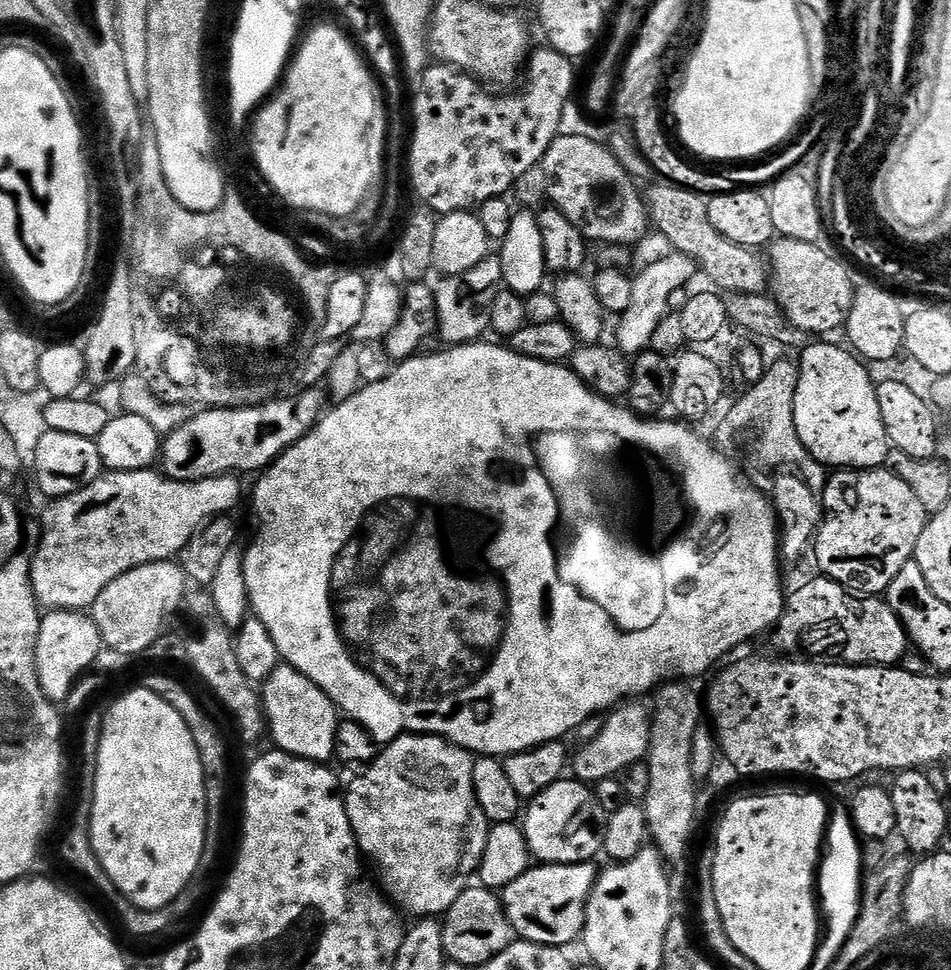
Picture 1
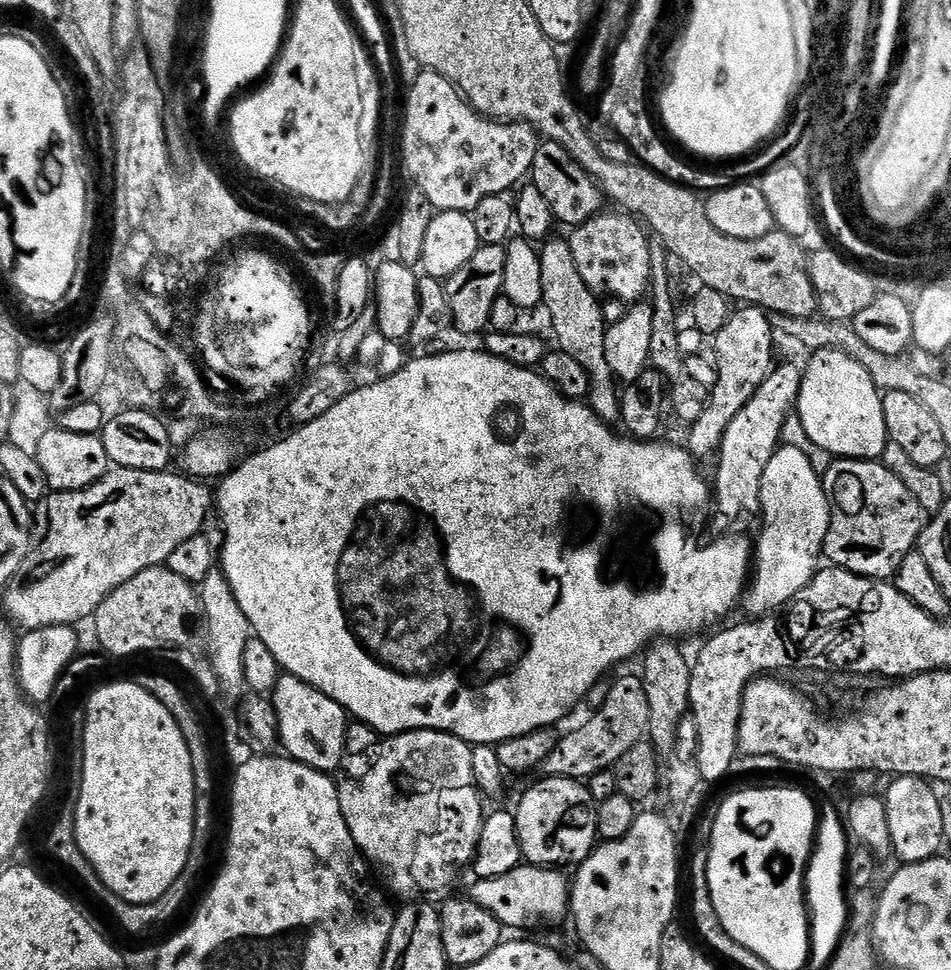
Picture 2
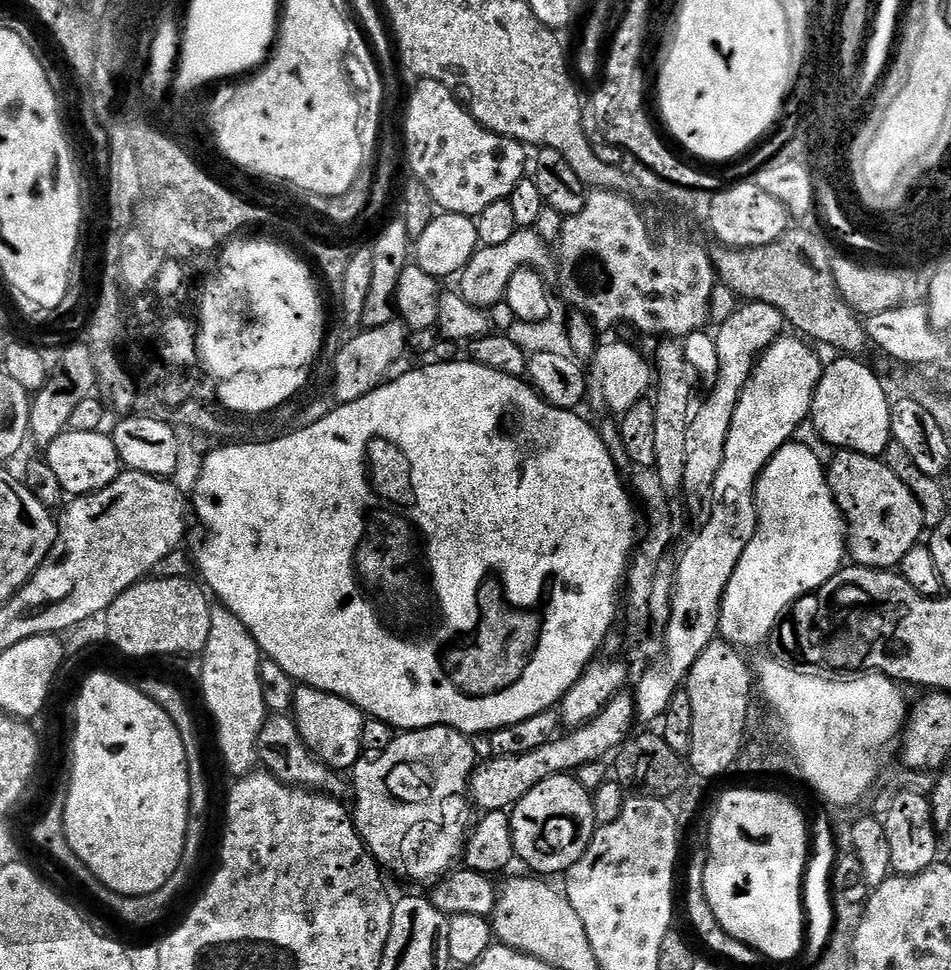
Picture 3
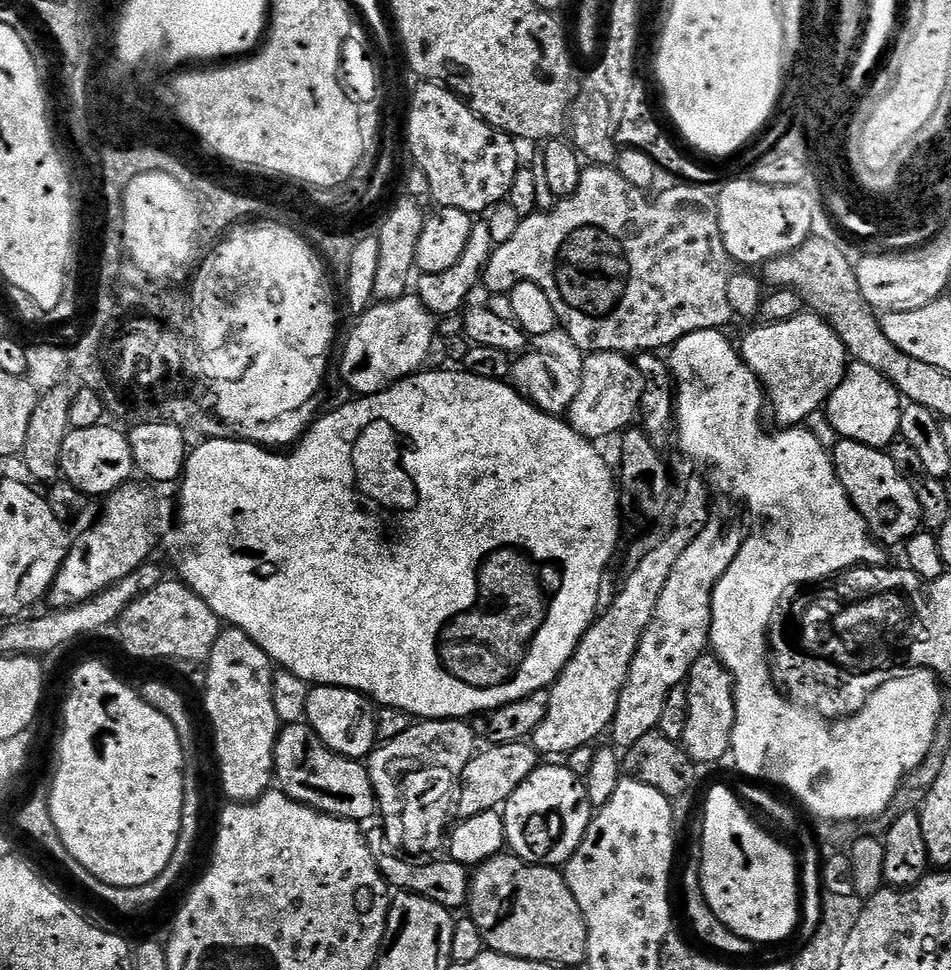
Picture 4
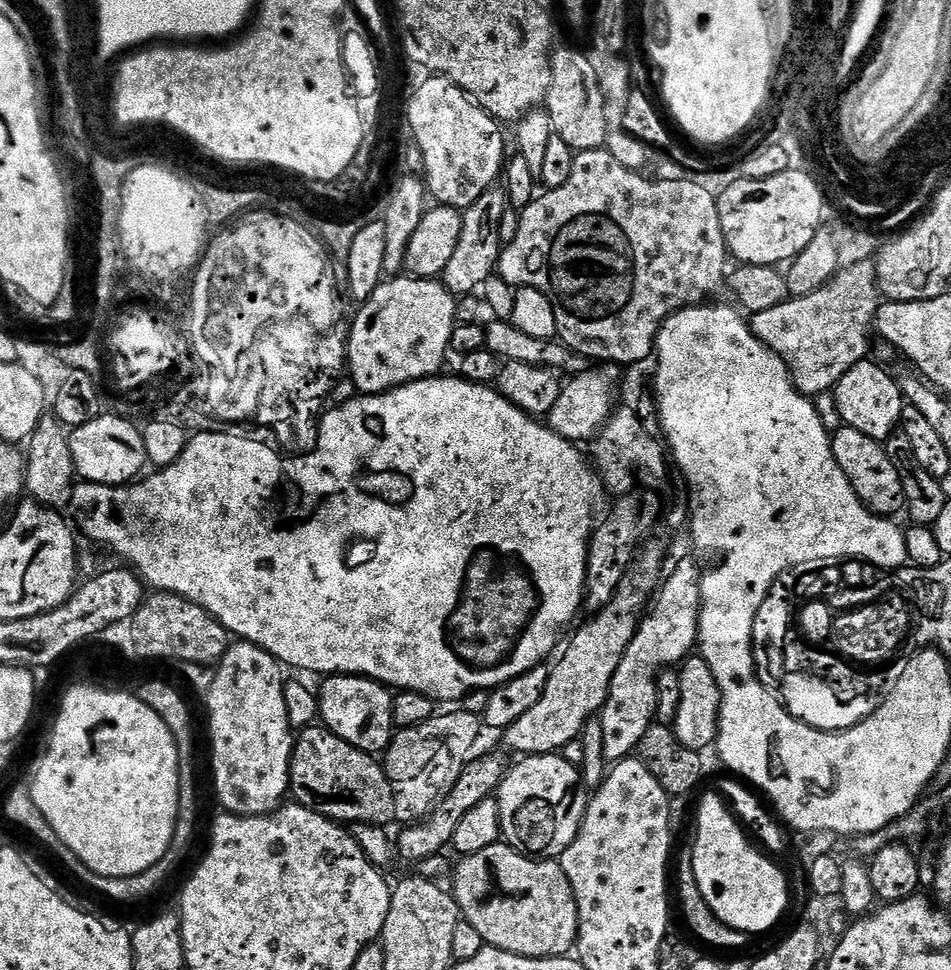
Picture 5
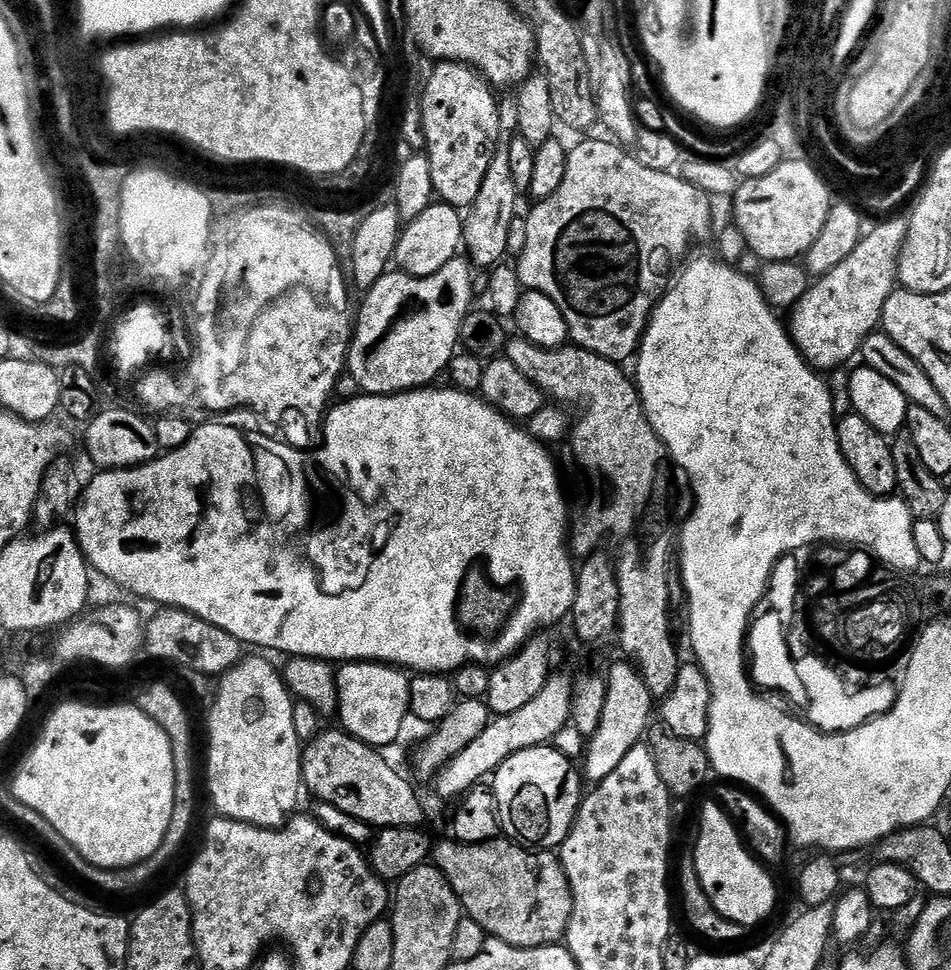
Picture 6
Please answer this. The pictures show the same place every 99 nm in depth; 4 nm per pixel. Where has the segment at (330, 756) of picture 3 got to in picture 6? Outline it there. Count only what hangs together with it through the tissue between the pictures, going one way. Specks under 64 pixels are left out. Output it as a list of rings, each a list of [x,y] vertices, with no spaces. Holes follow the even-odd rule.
[[[354,660],[341,663],[336,668],[336,711],[339,727],[354,738],[366,742],[371,748],[387,749],[387,744],[392,744],[399,738],[400,731],[404,728],[404,719],[409,719],[410,716],[409,706],[410,676],[405,669],[394,664],[379,664],[377,660]]]

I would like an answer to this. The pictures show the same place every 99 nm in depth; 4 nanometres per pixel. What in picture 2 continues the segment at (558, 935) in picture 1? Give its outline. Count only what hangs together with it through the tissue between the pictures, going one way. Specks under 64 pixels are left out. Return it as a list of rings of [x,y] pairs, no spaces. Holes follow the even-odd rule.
[[[521,866],[510,874],[502,874],[498,878],[477,879],[470,892],[470,899],[478,906],[490,910],[490,914],[494,914],[494,918],[498,918],[502,926],[508,927],[509,924],[512,928],[536,928],[539,924],[560,924],[564,919],[566,921],[569,919],[572,903],[569,877],[564,877],[560,872],[563,871],[552,866]]]

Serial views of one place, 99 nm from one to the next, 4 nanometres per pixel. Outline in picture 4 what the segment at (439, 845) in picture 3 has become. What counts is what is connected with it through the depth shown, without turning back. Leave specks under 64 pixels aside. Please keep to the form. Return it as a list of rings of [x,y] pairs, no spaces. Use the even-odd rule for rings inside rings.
[[[421,720],[406,734],[383,741],[367,757],[370,782],[378,805],[378,816],[389,837],[401,840],[408,848],[443,845],[449,831],[448,815],[454,812],[454,793],[462,770],[478,751],[478,737],[463,720]]]

